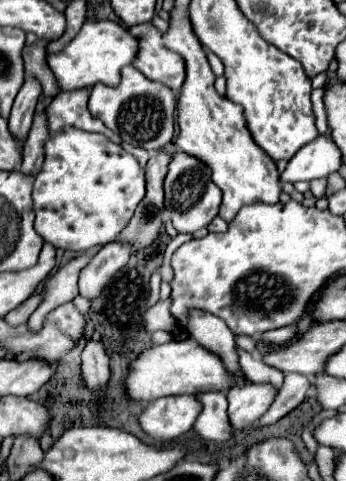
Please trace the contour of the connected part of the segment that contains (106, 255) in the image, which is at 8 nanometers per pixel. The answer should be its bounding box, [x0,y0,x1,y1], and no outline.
[80,240,130,300]

